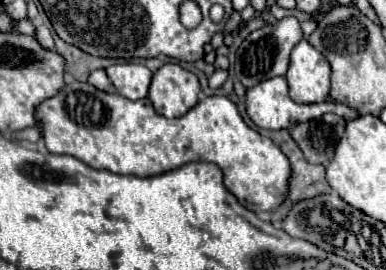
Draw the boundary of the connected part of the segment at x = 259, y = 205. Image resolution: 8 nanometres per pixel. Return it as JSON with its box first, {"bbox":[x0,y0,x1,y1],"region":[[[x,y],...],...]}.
{"bbox":[35,81,291,213],"region":[[[69,81],[55,97],[43,101],[39,109],[35,109],[35,115],[43,123],[43,141],[45,147],[51,153],[59,155],[71,155],[79,161],[95,167],[95,169],[107,169],[111,173],[123,173],[123,175],[137,175],[137,177],[153,177],[161,175],[173,169],[179,169],[181,165],[189,161],[209,161],[221,167],[225,175],[225,185],[247,209],[259,213],[259,211],[275,211],[283,199],[289,193],[289,177],[291,177],[291,163],[283,155],[283,151],[267,137],[259,135],[255,129],[247,127],[241,119],[237,105],[229,101],[223,95],[205,97],[199,101],[189,113],[177,119],[167,119],[159,113],[155,113],[149,99],[139,101],[127,101],[125,97],[117,93],[105,93],[95,89],[91,83],[81,81]]]}

